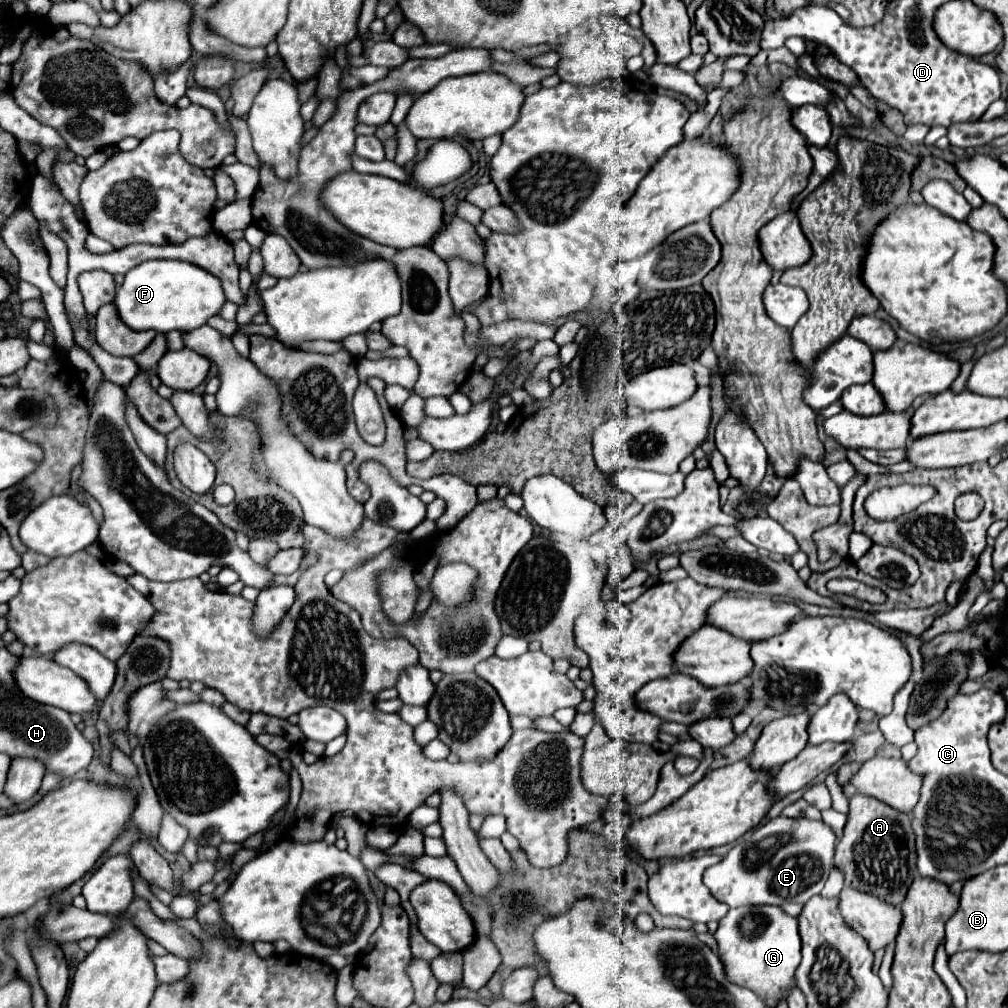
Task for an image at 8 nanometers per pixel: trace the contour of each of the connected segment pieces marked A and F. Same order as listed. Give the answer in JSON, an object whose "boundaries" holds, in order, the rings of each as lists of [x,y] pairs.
{"boundaries":[[[[851,797],[847,825],[835,849],[835,867],[845,873],[845,887],[867,891],[869,895],[897,907],[907,897],[909,885],[915,879],[915,863],[915,835],[909,815],[895,811],[871,797]]],[[[145,261],[125,275],[123,285],[115,295],[115,309],[125,325],[133,331],[153,329],[157,333],[169,333],[173,329],[191,331],[207,323],[209,317],[217,315],[225,295],[221,281],[205,269],[185,261]]]]}

